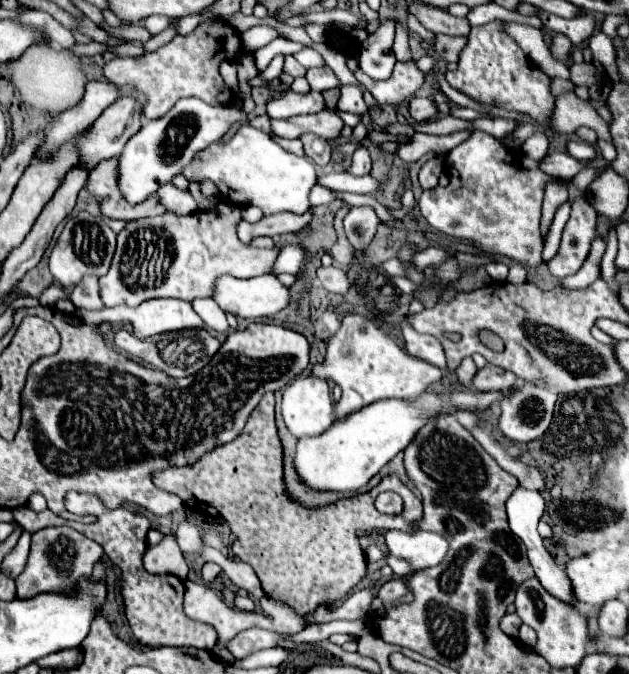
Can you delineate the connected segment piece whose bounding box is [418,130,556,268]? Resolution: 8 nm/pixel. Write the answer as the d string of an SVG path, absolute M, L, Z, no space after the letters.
M476 130L466 142L452 148L446 154L446 172L450 184L446 188L432 188L422 192L418 200L418 208L428 224L448 236L456 236L462 240L474 242L482 252L496 252L508 256L516 262L534 268L542 262L542 238L540 238L540 208L544 188L554 182L556 178L540 170L540 162L526 158L522 150L506 148L498 138Z

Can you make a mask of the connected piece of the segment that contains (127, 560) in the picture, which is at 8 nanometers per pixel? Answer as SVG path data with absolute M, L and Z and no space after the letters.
M100 506L100 518L94 524L80 524L80 522L68 522L60 516L54 516L50 510L44 512L32 512L30 508L16 508L12 510L14 520L26 530L26 532L38 532L48 526L70 526L84 534L86 538L98 542L106 556L122 570L120 576L120 590L124 598L124 608L126 608L126 618L128 624L136 636L136 640L144 646L194 646L194 648L206 648L212 650L216 646L216 632L210 626L198 624L190 618L186 618L182 610L182 596L184 596L184 586L182 582L176 582L176 576L160 576L160 574L150 574L142 566L142 556L148 548L146 544L146 534L151 525L146 518L138 514L132 514L124 508L108 510Z

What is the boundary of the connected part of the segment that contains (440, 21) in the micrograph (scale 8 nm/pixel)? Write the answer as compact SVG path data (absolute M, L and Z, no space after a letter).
M414 2L408 12L416 14L416 18L422 22L422 26L434 34L468 36L468 32L470 32L468 18L456 18L448 10L440 10L434 6L424 6L420 2Z

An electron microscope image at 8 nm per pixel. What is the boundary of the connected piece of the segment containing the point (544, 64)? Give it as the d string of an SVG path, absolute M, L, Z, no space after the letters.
M506 22L505 30L532 62L550 78L561 77L570 80L570 72L563 62L552 58L541 30L531 26Z

